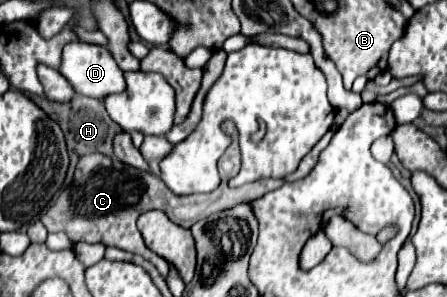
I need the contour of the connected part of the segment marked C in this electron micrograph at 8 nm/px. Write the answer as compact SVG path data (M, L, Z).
M92 153L92 155L80 159L80 163L76 167L74 183L68 189L60 191L56 205L52 205L46 211L46 215L40 217L40 221L44 223L48 233L66 231L68 237L76 243L78 241L102 243L106 247L118 247L122 251L142 255L166 279L168 273L170 273L170 265L158 255L148 255L148 247L146 247L146 243L144 243L144 239L142 239L142 235L136 227L136 219L142 213L152 211L152 209L160 209L168 217L180 217L182 227L190 227L196 221L216 213L220 209L228 209L230 205L246 203L246 201L252 201L256 197L262 197L264 193L274 191L274 189L282 187L284 183L286 183L284 179L260 179L260 181L248 183L240 189L230 189L228 185L220 185L220 189L216 189L214 193L178 197L156 175L144 173L140 169L132 169L132 167L124 165L122 161L118 161L118 159L104 157L100 153L96 153L96 155Z

